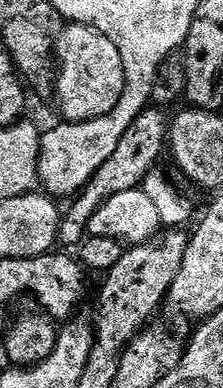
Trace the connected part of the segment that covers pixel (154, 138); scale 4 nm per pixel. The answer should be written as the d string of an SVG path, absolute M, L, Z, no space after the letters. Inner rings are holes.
M149 105L137 111L137 116L126 133L119 140L115 153L103 162L89 184L70 202L69 212L62 214L59 219L60 246L76 248L82 239L86 238L91 217L115 193L132 191L142 182L142 179L154 168L157 158L167 151L167 116L164 110Z

